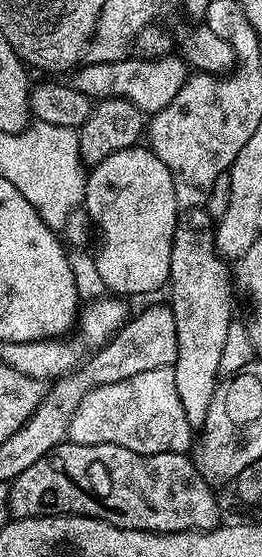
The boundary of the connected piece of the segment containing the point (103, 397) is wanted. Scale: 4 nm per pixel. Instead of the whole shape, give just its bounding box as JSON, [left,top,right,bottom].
[68,367,193,455]

